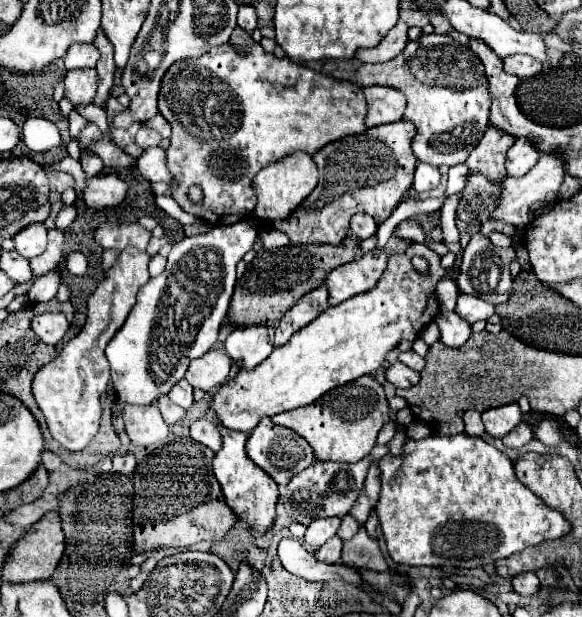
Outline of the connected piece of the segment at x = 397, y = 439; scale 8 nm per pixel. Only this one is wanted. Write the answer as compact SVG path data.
M393 421L393 423L395 423L395 427L397 427L397 433L395 433L395 437L387 443L387 447L389 447L389 453L391 453L391 455L399 457L399 455L401 455L401 447L403 447L405 441L407 441L407 435L405 435L405 431L403 431L403 425L399 425L397 421Z

